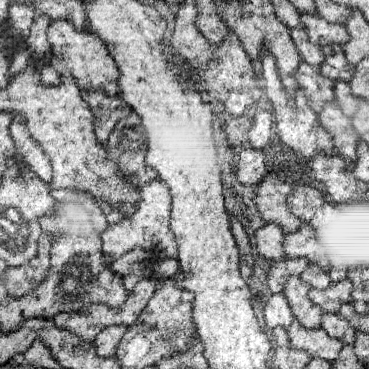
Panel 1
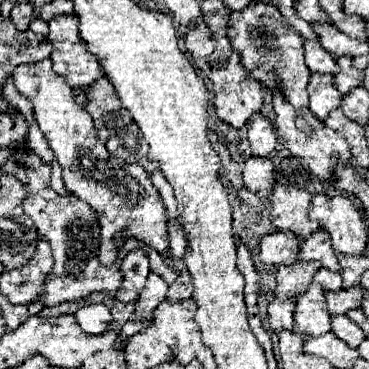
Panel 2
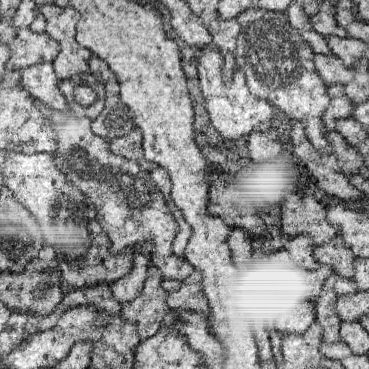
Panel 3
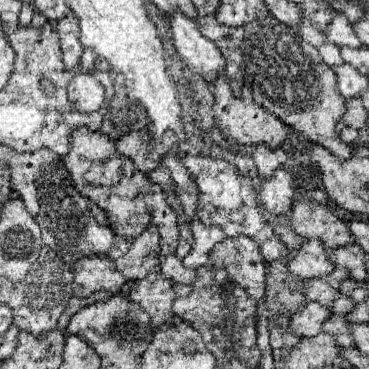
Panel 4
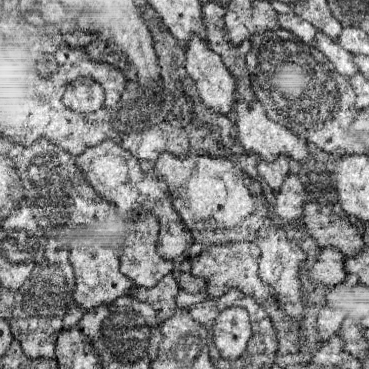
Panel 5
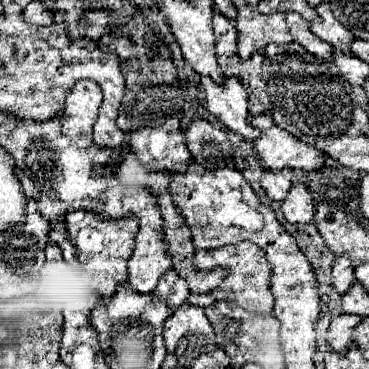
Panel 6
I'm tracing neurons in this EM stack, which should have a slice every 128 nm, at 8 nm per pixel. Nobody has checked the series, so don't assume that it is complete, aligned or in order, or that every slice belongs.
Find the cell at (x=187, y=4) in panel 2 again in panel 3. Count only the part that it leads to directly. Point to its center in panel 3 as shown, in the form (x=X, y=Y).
(x=189, y=27)

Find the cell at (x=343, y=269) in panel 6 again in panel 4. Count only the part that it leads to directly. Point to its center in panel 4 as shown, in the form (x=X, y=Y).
(x=312, y=261)

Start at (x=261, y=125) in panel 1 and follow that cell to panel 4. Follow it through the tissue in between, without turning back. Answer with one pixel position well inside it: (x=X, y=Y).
(x=267, y=160)

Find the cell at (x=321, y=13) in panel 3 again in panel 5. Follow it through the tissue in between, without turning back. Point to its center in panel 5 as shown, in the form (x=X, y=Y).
(x=355, y=41)

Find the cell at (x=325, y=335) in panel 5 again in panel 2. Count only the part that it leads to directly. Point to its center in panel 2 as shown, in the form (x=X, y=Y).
(x=281, y=313)

